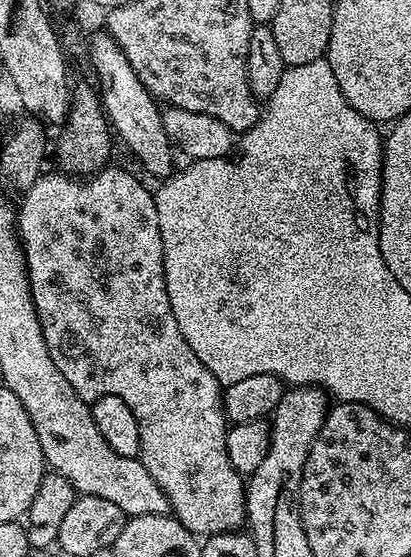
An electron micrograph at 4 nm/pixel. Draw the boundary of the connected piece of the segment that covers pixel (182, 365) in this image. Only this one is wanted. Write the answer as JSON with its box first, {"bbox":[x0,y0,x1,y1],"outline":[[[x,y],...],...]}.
{"bbox":[17,165,247,536],"outline":[[[115,165],[104,166],[86,180],[62,172],[40,173],[38,180],[22,195],[23,203],[18,203],[17,233],[23,248],[23,259],[27,262],[27,277],[31,279],[31,295],[37,308],[41,332],[45,336],[49,356],[53,356],[53,364],[61,368],[65,380],[73,384],[73,388],[85,401],[93,404],[101,396],[121,396],[121,400],[129,404],[133,416],[137,416],[139,421],[139,435],[143,441],[142,449],[145,451],[149,476],[153,476],[161,492],[165,492],[170,513],[174,518],[196,536],[230,534],[238,531],[247,521],[247,488],[244,475],[239,474],[237,468],[233,468],[233,464],[229,464],[229,456],[225,452],[229,421],[221,405],[221,387],[213,372],[209,372],[209,368],[205,368],[205,364],[197,360],[197,352],[189,348],[185,336],[181,336],[181,328],[177,328],[177,316],[171,314],[167,281],[163,271],[161,224],[157,224],[154,193],[143,187],[141,179],[134,178],[129,171]]]}

